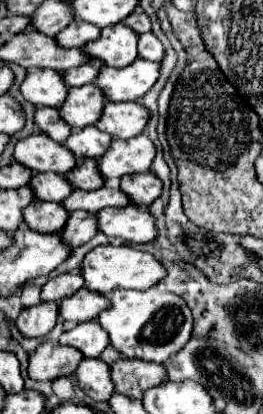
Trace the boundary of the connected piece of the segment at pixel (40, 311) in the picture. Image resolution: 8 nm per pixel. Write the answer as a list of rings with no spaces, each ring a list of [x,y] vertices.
[[[40,302],[32,308],[26,308],[16,318],[18,330],[28,338],[46,336],[56,326],[58,304],[56,302]]]

